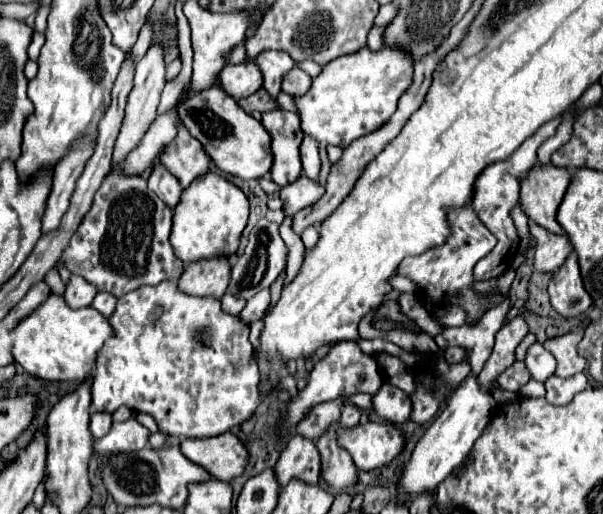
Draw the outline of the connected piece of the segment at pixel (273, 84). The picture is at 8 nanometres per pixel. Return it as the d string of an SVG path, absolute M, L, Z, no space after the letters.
M267 50L267 52L261 52L261 56L257 56L255 62L259 64L259 68L263 72L263 86L265 86L265 90L273 96L273 100L277 100L277 96L281 92L281 80L295 66L291 56L287 56L285 52Z

